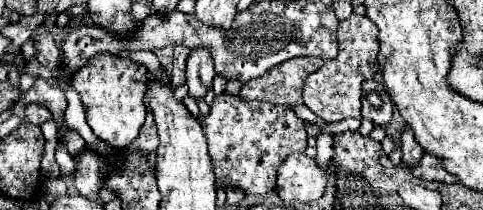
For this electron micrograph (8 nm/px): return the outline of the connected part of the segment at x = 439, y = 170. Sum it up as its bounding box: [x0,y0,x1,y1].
[413,154,459,184]

